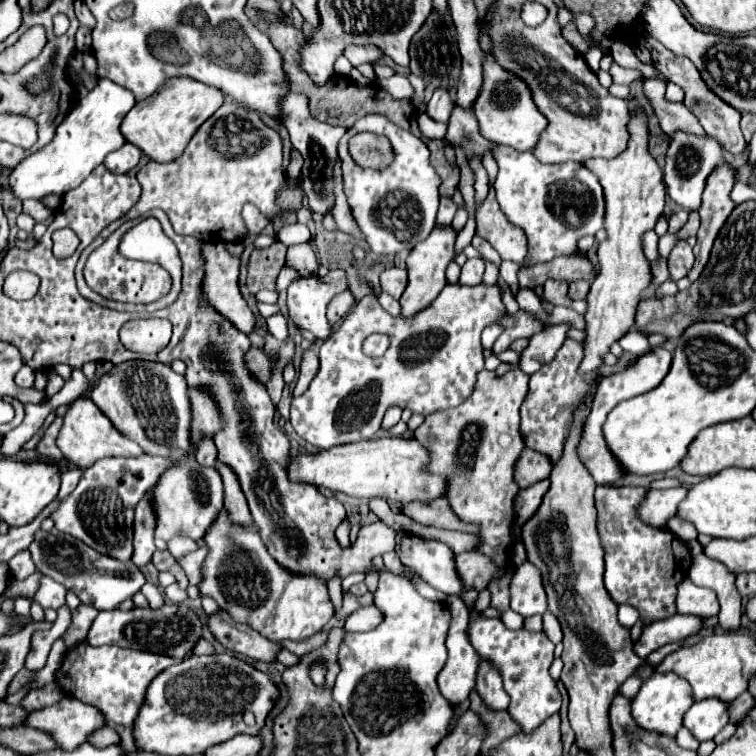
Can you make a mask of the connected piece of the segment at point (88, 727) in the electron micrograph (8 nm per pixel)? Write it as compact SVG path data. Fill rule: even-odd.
M64 697L52 707L28 713L28 721L24 721L24 725L52 733L58 749L72 751L84 743L94 729L104 727L104 715L96 707L84 705L72 697Z

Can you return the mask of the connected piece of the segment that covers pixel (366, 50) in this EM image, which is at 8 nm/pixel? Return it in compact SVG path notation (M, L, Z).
M348 45L348 49L344 49L344 57L354 65L362 65L362 63L378 63L384 53L380 53L380 49L376 45Z

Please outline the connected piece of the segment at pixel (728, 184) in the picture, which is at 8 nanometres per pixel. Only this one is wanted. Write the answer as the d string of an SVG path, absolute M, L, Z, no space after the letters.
M730 163L718 165L706 181L706 189L702 195L702 205L700 205L702 225L698 229L698 243L694 247L696 263L692 271L688 273L690 281L696 281L700 277L708 261L716 233L722 229L724 221L728 219L728 213L732 213L732 209L736 207L736 203L730 199L732 185L734 185L734 169Z

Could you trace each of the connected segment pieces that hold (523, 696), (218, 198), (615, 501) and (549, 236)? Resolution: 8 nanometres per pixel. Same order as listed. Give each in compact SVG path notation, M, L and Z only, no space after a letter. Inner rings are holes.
M476 611L470 613L470 619L470 643L480 655L492 659L494 665L498 665L504 679L504 689L512 699L508 713L520 723L524 733L530 733L552 713L560 711L562 699L556 681L548 673L554 659L554 643L550 643L544 633L528 633L522 629L510 631L500 619L484 619L478 617Z
M236 101L224 103L200 129L194 133L186 151L172 163L148 161L136 175L142 185L142 195L138 203L120 219L106 225L100 235L86 247L76 265L76 283L78 291L104 307L118 311L138 311L146 305L108 301L106 297L90 291L84 281L84 263L89 255L112 233L122 221L144 215L150 209L162 209L174 231L180 235L194 235L200 241L240 241L246 237L240 211L244 203L254 203L264 215L276 211L276 191L284 187L284 169L282 169L282 143L278 133L264 125L258 111L248 109Z
M598 485L594 501L598 509L598 533L606 561L604 585L618 605L628 603L636 607L648 623L676 613L676 587L688 571L690 553L686 545L680 543L666 527L650 527L638 519L636 507L644 499L644 493L646 489L642 487ZM678 549L686 549L686 563Z
M498 145L496 149L496 163L500 167L498 179L494 183L496 189L496 199L506 213L506 217L524 229L528 237L528 265L536 265L542 261L550 261L558 255L566 255L576 249L576 241L584 235L594 235L602 227L602 217L604 217L604 195L602 187L596 179L594 173L590 173L586 167L574 161L564 161L564 163L540 163L532 151L520 153L512 147Z

